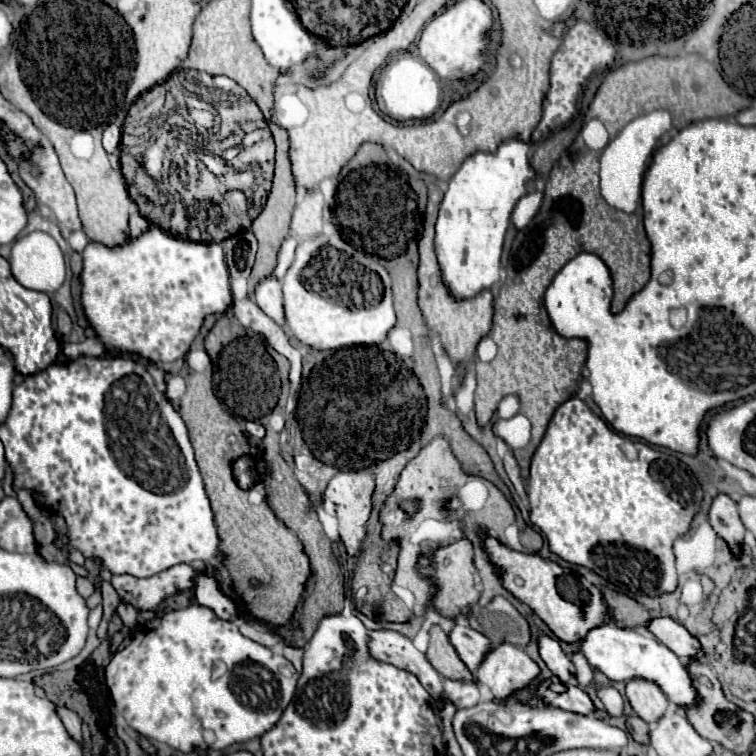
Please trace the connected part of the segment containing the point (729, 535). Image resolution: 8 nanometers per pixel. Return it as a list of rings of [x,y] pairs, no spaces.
[[[718,494],[712,502],[708,516],[710,516],[710,524],[716,530],[716,534],[722,536],[730,544],[732,552],[738,556],[746,528],[738,516],[736,502],[726,494]]]

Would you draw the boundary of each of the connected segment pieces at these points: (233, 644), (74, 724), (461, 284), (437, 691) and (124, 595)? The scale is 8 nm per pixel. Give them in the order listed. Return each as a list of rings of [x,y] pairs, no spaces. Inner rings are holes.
[[[192,604],[192,606],[184,608],[184,610],[158,612],[150,622],[142,624],[142,626],[136,630],[132,642],[130,642],[124,650],[116,652],[116,654],[112,656],[112,660],[110,660],[110,664],[106,666],[106,684],[108,684],[109,692],[112,694],[112,700],[114,700],[116,708],[118,708],[118,712],[120,712],[120,714],[124,716],[124,720],[126,720],[126,724],[128,724],[132,730],[136,730],[138,734],[142,734],[142,736],[146,736],[146,738],[150,738],[150,740],[154,740],[154,742],[168,744],[170,748],[180,750],[180,752],[192,752],[192,750],[196,750],[196,748],[202,748],[202,750],[206,750],[206,748],[224,750],[226,746],[232,746],[232,744],[236,744],[236,742],[248,742],[248,740],[252,740],[252,738],[262,736],[264,732],[268,732],[268,730],[280,720],[280,716],[284,714],[286,706],[292,702],[294,692],[296,692],[296,682],[298,682],[298,678],[300,678],[300,674],[294,670],[294,666],[292,666],[290,660],[286,660],[284,656],[274,654],[270,648],[266,648],[266,646],[262,646],[262,644],[258,644],[258,642],[254,642],[254,640],[242,636],[242,634],[238,632],[238,626],[236,626],[234,622],[220,620],[214,612],[210,612],[210,608],[202,608],[202,606],[198,606],[198,604]],[[206,730],[214,732],[214,736],[216,736],[210,746],[204,742],[204,732],[206,732]]]
[[[58,708],[58,714],[60,714],[60,718],[62,718],[62,722],[64,722],[66,730],[68,730],[68,734],[82,746],[84,738],[82,738],[82,722],[80,722],[78,714],[72,712],[72,710],[60,710],[60,708]]]
[[[512,136],[500,142],[496,152],[472,154],[450,178],[440,204],[434,246],[442,278],[456,298],[472,298],[490,288],[500,274],[500,254],[516,202],[528,194],[530,182],[538,176],[530,162],[532,146]]]
[[[378,628],[378,630],[370,632],[368,648],[370,648],[370,656],[374,660],[380,660],[380,662],[386,662],[396,668],[412,672],[422,682],[422,686],[430,692],[432,698],[438,700],[442,696],[440,674],[432,668],[432,664],[426,660],[426,656],[414,648],[410,638],[394,632],[394,630]]]
[[[178,564],[150,578],[136,576],[114,576],[112,586],[120,594],[120,598],[132,604],[138,612],[156,610],[158,604],[180,590],[192,589],[198,571],[187,564]]]

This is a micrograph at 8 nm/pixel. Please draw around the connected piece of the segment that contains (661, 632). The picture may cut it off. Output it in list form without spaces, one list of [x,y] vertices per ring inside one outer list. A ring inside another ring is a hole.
[[[670,616],[652,618],[646,624],[646,628],[648,628],[648,632],[652,632],[664,646],[668,646],[682,660],[688,660],[688,658],[704,660],[704,652],[702,652],[698,640],[682,624],[678,624]]]

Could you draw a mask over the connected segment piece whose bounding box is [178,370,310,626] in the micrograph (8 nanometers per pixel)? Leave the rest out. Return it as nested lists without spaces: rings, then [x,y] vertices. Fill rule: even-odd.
[[[190,372],[186,384],[186,394],[180,400],[178,412],[188,426],[196,462],[202,472],[208,498],[212,502],[212,510],[216,514],[220,548],[226,556],[226,568],[234,580],[236,592],[240,592],[240,596],[244,598],[248,612],[258,620],[282,626],[290,620],[310,576],[308,556],[304,554],[302,544],[294,536],[294,532],[290,532],[276,518],[266,502],[254,506],[248,502],[248,492],[238,488],[230,464],[226,462],[226,454],[232,450],[228,436],[234,434],[242,438],[246,436],[246,430],[238,424],[238,420],[234,420],[234,416],[222,410],[220,402],[216,400],[212,392],[212,372]]]

